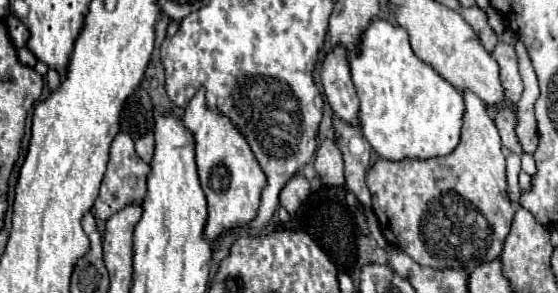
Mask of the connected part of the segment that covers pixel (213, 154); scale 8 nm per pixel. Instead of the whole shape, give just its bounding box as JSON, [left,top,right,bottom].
[184,90,266,240]

